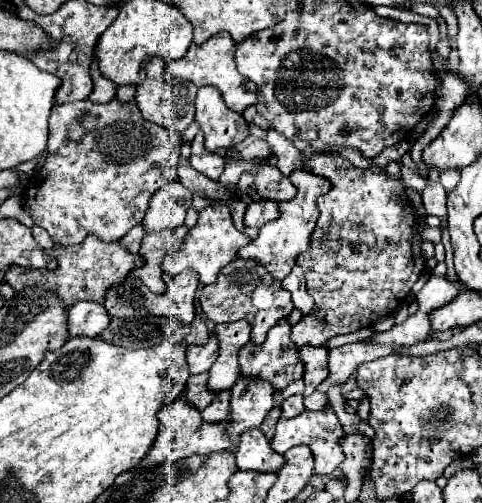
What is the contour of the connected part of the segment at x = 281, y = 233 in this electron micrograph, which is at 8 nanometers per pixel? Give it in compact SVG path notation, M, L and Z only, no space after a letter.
M299 168L291 174L291 182L297 188L297 196L289 202L281 202L279 204L279 218L275 220L275 224L265 224L259 228L259 234L255 240L251 240L247 246L243 246L237 256L243 260L255 260L257 264L261 264L273 280L283 280L291 268L295 266L295 258L297 254L305 252L309 248L309 236L317 224L319 218L319 210L317 210L317 198L323 196L325 192L329 192L329 180L321 178L321 176L313 176L311 172Z

